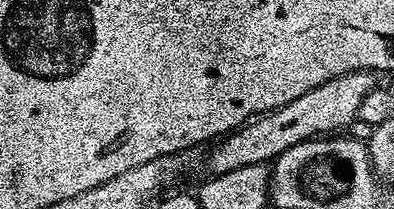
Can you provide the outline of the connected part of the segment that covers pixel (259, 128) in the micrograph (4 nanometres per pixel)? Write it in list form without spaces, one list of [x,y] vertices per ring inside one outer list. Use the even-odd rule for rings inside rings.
[[[374,71],[345,73],[325,81],[325,85],[317,85],[317,89],[309,89],[309,93],[301,93],[301,97],[297,97],[297,101],[289,101],[289,105],[281,105],[276,111],[264,111],[262,115],[254,116],[243,126],[222,136],[210,148],[212,151],[207,155],[208,172],[220,175],[232,169],[241,169],[241,165],[270,164],[278,155],[285,153],[285,149],[293,149],[293,145],[342,132],[339,131],[342,127],[343,130],[350,128],[351,123],[359,117],[361,101],[376,86],[377,75]]]

